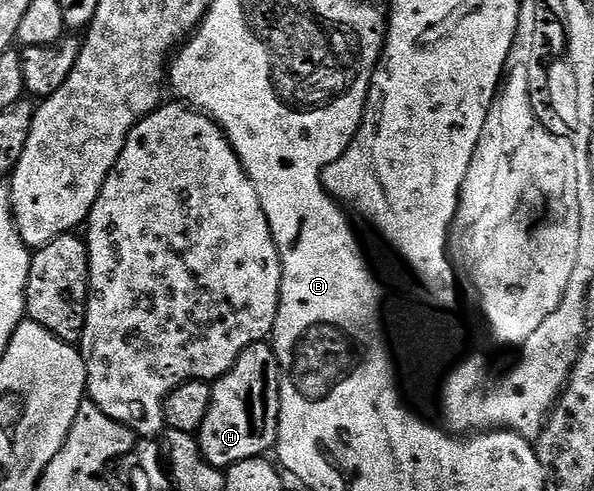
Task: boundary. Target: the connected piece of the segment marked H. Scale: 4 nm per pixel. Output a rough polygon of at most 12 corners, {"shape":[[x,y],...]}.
{"shape":[[253,342],[197,432],[219,468],[278,445],[280,367]]}

